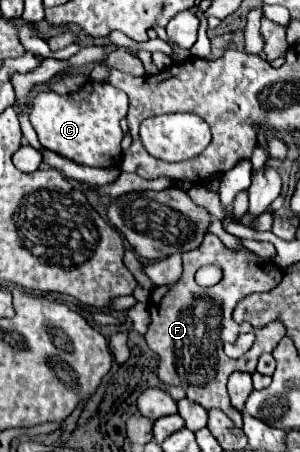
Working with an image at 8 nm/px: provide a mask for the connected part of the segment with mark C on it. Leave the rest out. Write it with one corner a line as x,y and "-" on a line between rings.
87,81
81,89
69,95
41,91
31,105
29,121
45,149
63,155
87,167
119,167
121,155
121,119
127,115
127,95
109,83

